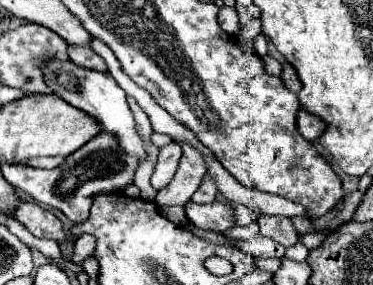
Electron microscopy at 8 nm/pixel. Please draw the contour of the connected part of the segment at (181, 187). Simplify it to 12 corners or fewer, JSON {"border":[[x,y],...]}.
{"border":[[181,142],[173,182],[157,192],[159,208],[185,206],[207,172],[197,148]]}

